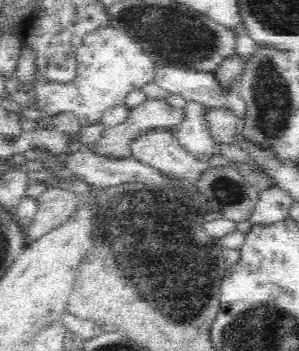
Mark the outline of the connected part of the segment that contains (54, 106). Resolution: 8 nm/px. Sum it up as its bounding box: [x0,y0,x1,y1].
[19,26,157,128]

